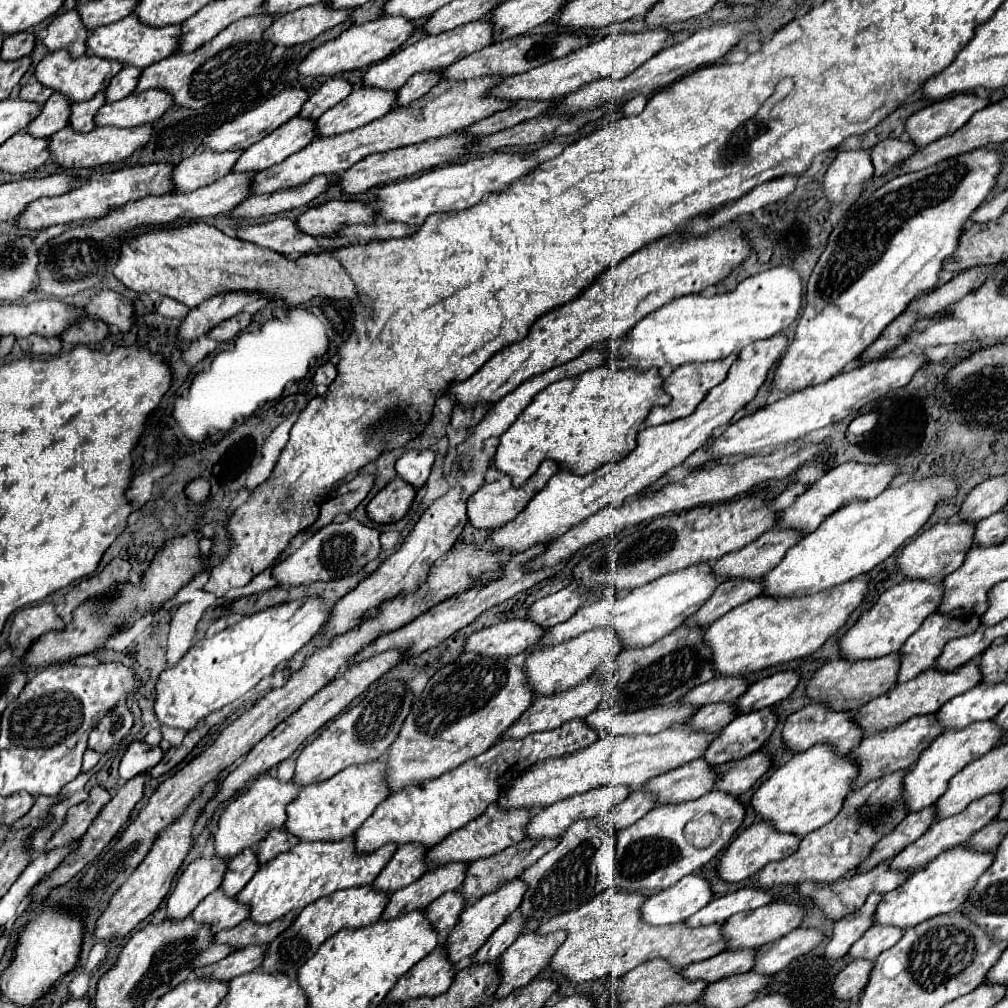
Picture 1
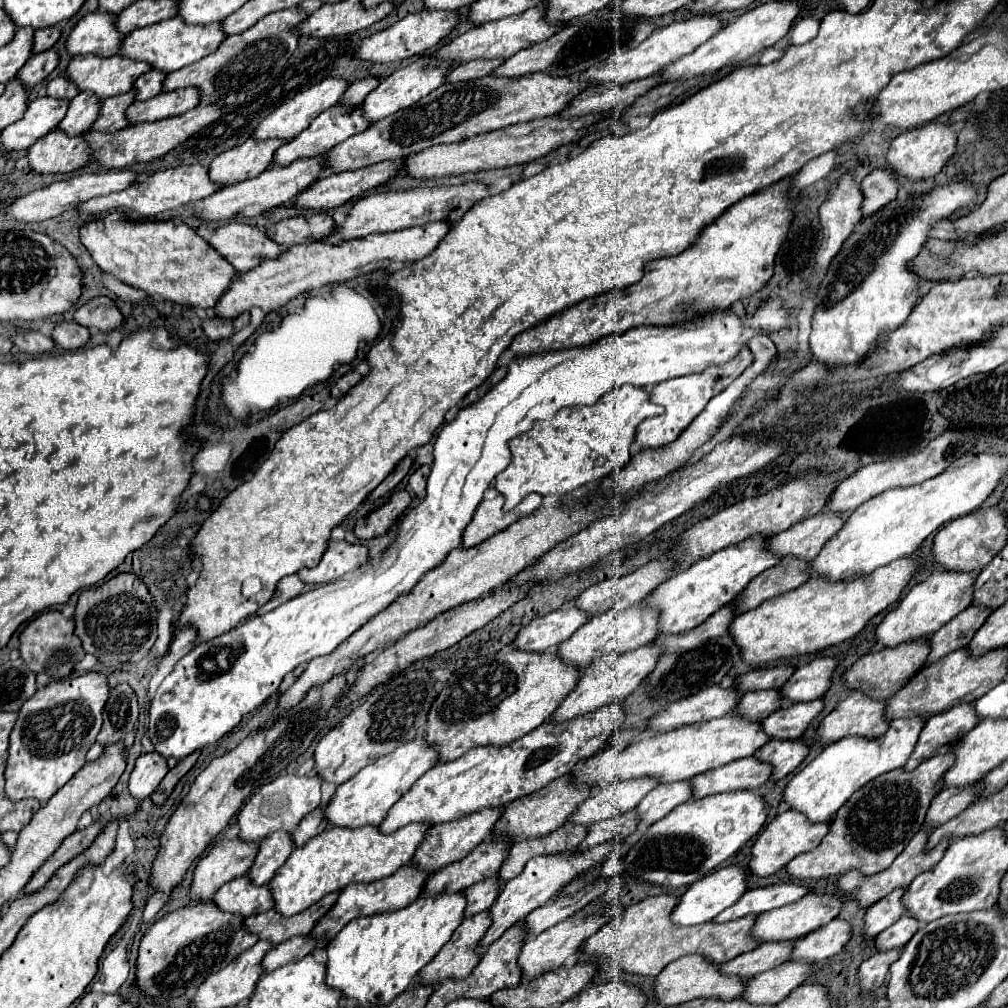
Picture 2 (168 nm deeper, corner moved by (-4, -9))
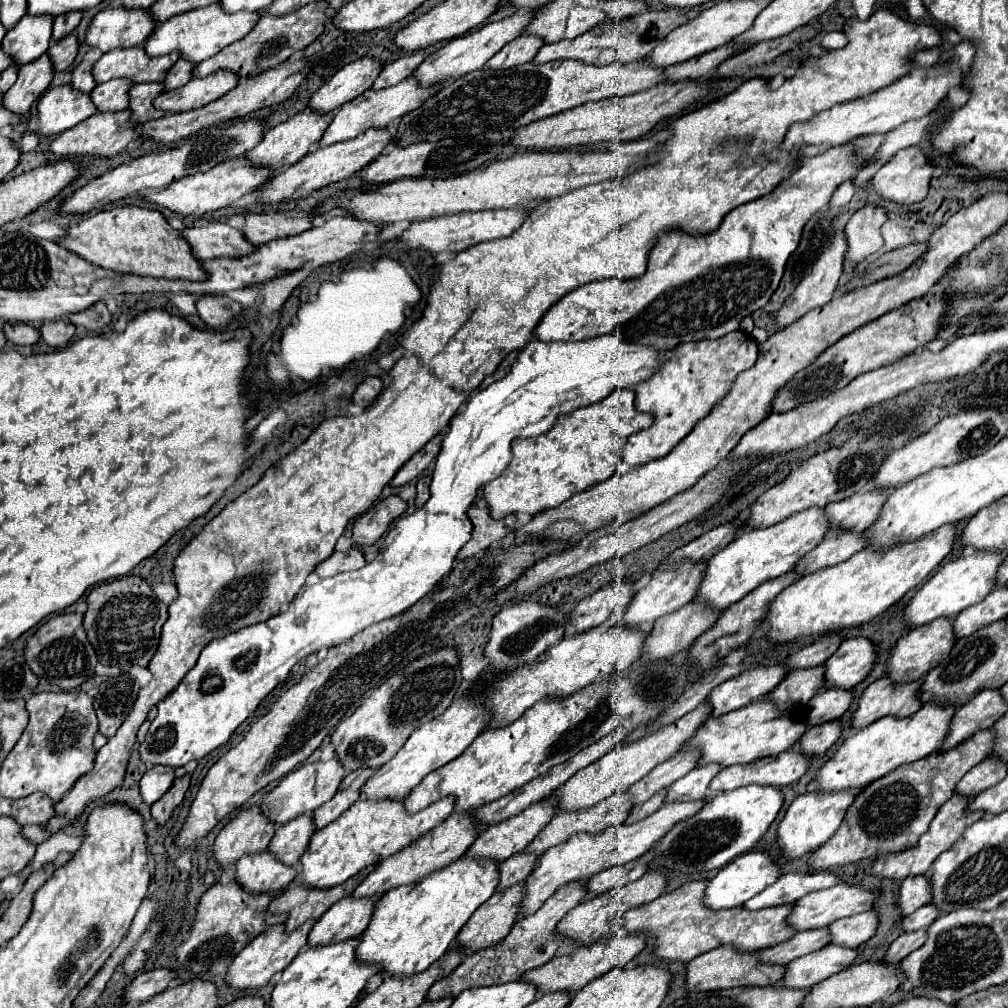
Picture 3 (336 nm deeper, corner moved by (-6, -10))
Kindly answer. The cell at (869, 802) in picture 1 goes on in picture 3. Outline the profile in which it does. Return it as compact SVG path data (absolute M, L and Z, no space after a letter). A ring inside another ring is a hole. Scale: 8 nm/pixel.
M980 730L972 738L964 740L960 746L936 752L916 764L906 764L904 768L896 768L888 776L868 784L862 794L854 800L848 808L838 832L822 844L816 852L812 852L808 864L816 870L832 870L852 862L860 862L868 856L888 854L888 852L902 852L912 848L918 838L928 830L932 818L936 816L938 808L954 796L956 784L962 776L988 758L992 752L992 730Z

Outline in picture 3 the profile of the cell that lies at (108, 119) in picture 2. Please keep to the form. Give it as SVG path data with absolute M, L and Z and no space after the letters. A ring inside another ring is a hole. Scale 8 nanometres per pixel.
M148 82L148 84L134 84L130 90L130 110L132 110L132 120L136 122L148 122L154 118L164 116L166 112L160 114L160 110L156 110L152 106L152 100L162 94L164 84L162 82Z

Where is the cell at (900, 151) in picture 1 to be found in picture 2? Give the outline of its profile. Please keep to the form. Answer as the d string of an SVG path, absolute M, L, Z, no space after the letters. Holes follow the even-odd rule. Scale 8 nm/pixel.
M874 169L870 175L864 177L862 181L862 193L864 197L864 217L872 215L874 211L882 209L886 203L890 203L896 193L898 193L898 177L894 175L894 171L890 169Z

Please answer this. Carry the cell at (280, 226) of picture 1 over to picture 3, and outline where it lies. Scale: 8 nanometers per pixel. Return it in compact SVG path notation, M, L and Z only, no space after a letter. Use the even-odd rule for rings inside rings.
M224 222L192 226L188 230L182 230L180 236L188 242L192 254L198 260L212 260L216 256L238 258L254 250L254 246L240 234L240 230L230 228Z

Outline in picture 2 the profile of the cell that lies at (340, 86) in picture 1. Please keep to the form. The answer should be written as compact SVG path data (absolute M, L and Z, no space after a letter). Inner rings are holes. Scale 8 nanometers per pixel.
M366 77L366 79L362 79L360 83L354 83L354 85L350 85L346 91L344 91L344 95L340 97L340 105L350 105L350 107L356 107L356 105L360 105L362 101L364 101L364 97L374 89L378 85L378 79L374 79L374 77Z

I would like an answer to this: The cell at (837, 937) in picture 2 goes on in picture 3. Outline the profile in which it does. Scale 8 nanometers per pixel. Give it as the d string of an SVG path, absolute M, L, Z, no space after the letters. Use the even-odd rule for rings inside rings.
M868 910L868 912L862 912L862 914L848 916L844 920L836 920L830 926L832 944L858 948L860 944L864 944L866 940L870 940L876 934L878 924L880 924L880 920L878 920L876 910Z

